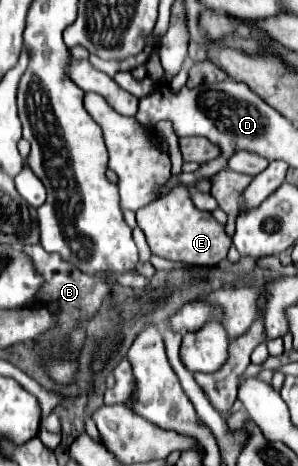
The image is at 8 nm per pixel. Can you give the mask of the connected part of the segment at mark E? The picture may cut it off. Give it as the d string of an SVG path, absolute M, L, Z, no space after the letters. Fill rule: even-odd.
M174 187L168 195L148 203L136 213L136 221L146 235L150 251L170 261L182 261L190 265L218 265L222 259L226 259L226 253L232 245L224 225L220 225L212 215L204 215L200 209L196 209L188 187Z

